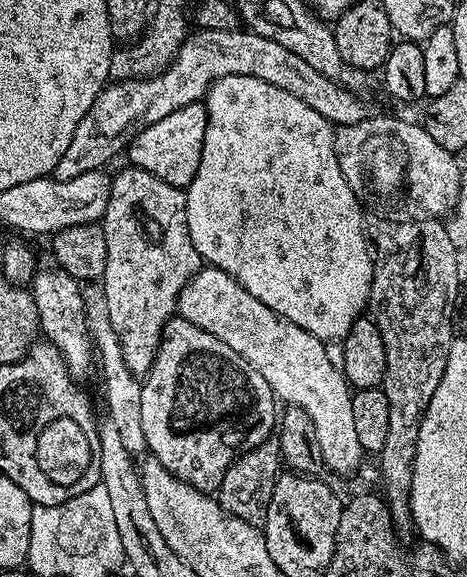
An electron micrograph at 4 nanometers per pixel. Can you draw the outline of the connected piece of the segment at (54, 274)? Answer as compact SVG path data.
M51 262L47 264L38 265L31 287L39 330L46 341L52 343L63 356L69 374L75 380L82 380L81 378L89 375L92 368L93 371L95 368L94 342L87 324L83 288L77 279L60 266Z

